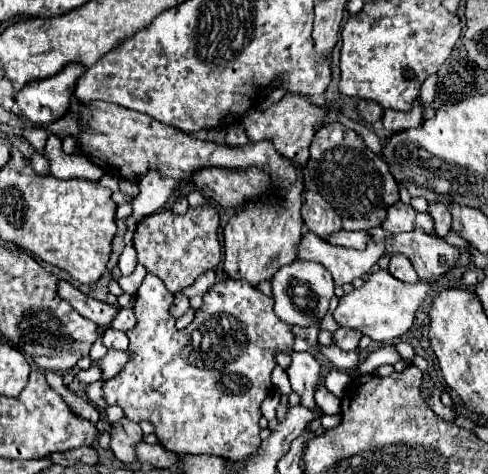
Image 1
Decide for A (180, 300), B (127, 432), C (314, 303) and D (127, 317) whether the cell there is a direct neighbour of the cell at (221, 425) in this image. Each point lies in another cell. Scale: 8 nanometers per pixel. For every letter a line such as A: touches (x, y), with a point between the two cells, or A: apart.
A: touches (169, 310)
B: touches (131, 420)
C: touches (277, 315)
D: touches (134, 323)

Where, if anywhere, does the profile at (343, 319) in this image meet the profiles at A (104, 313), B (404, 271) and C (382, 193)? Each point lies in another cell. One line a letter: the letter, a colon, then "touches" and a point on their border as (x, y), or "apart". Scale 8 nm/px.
A: apart
B: touches (400, 280)
C: apart

